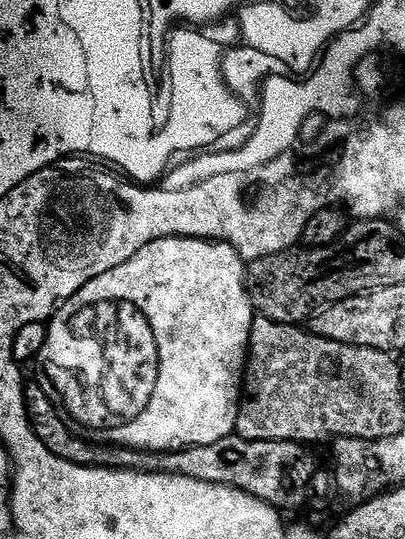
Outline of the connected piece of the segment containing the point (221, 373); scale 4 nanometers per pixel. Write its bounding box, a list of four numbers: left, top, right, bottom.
[64,233,253,453]

